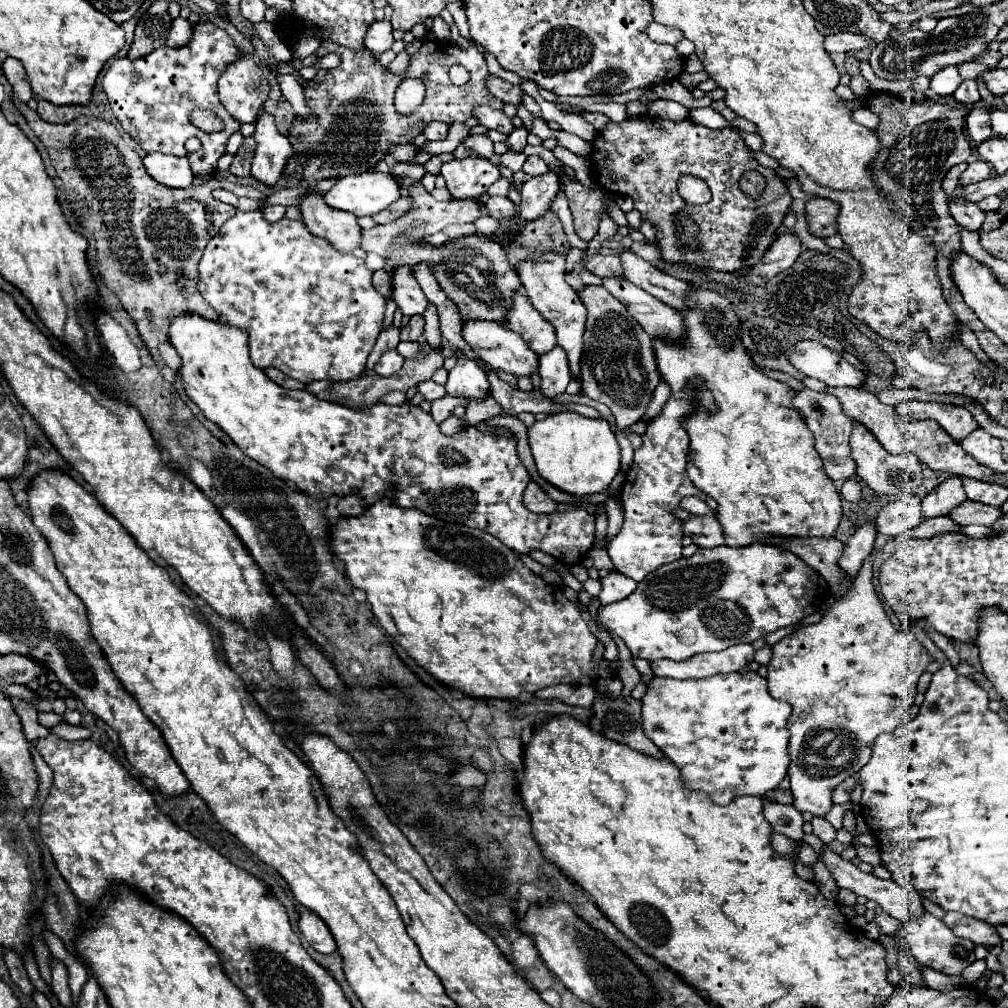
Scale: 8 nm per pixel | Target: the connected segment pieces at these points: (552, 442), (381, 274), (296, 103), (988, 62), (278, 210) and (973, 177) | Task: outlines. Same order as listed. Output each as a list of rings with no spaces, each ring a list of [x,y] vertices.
[[[578,412],[552,414],[528,428],[528,442],[540,476],[572,496],[588,496],[608,490],[620,470],[620,446],[606,420],[592,420]]]
[[[384,269],[373,273],[372,283],[376,290],[385,298],[391,295],[390,277]]]
[[[278,76],[278,84],[280,84],[280,90],[284,94],[284,98],[292,104],[296,116],[302,116],[302,118],[308,118],[310,116],[310,110],[306,106],[306,100],[304,100],[304,90],[302,90],[302,84],[296,76]]]
[[[986,50],[986,52],[982,52],[980,56],[976,56],[976,58],[974,58],[974,62],[980,62],[980,64],[984,64],[984,66],[988,66],[988,68],[994,68],[994,66],[1000,62],[1000,58],[1002,58],[1002,54],[1000,54],[1000,52]]]
[[[266,206],[266,208],[262,210],[262,214],[264,214],[266,220],[276,222],[276,220],[284,218],[284,214],[286,214],[286,206]]]
[[[972,160],[968,164],[968,168],[962,172],[960,184],[966,186],[970,182],[982,182],[982,180],[986,180],[990,176],[992,176],[992,170],[990,170],[990,166],[984,160]]]

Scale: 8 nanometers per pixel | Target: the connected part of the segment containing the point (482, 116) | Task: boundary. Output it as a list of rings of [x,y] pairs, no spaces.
[[[478,108],[476,118],[480,120],[482,126],[486,126],[490,130],[498,130],[504,134],[510,134],[514,130],[512,120],[504,112],[494,112],[492,108]]]

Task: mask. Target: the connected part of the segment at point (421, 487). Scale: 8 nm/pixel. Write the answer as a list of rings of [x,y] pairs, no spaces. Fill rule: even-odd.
[[[184,314],[184,316],[172,320],[172,324],[170,324],[170,344],[178,350],[178,354],[182,358],[180,376],[182,376],[182,382],[184,382],[184,390],[198,404],[200,412],[208,420],[212,420],[214,424],[218,424],[246,456],[250,456],[258,464],[266,466],[276,478],[286,480],[286,482],[294,482],[300,492],[306,492],[306,494],[310,494],[314,498],[322,498],[322,494],[326,494],[326,496],[334,496],[334,494],[336,496],[348,496],[348,494],[354,492],[356,496],[362,498],[364,506],[372,506],[376,500],[382,498],[382,492],[392,492],[394,490],[394,494],[392,494],[394,502],[398,506],[402,506],[402,508],[416,508],[416,510],[420,510],[424,514],[430,514],[430,516],[442,516],[440,520],[444,520],[444,522],[456,522],[456,524],[466,524],[468,528],[480,528],[482,532],[488,532],[488,534],[496,536],[502,544],[514,548],[518,554],[530,554],[532,550],[542,550],[542,552],[554,556],[556,560],[568,558],[568,564],[578,564],[582,560],[582,556],[586,556],[588,550],[592,548],[596,520],[586,510],[574,508],[565,512],[556,511],[551,514],[532,514],[532,512],[528,512],[524,508],[522,494],[524,494],[524,490],[526,490],[530,482],[530,474],[524,468],[524,464],[520,462],[520,458],[518,458],[516,438],[514,436],[496,436],[496,434],[488,434],[488,432],[482,432],[478,428],[472,428],[472,426],[466,426],[460,432],[456,432],[452,436],[446,436],[446,434],[438,432],[438,426],[436,426],[436,422],[432,422],[430,414],[422,412],[420,406],[412,406],[408,400],[404,404],[398,404],[398,406],[390,406],[390,404],[380,402],[380,404],[372,404],[372,406],[362,408],[362,410],[354,410],[354,408],[348,408],[348,406],[342,406],[342,404],[336,404],[336,402],[320,400],[320,398],[316,398],[314,394],[310,394],[306,390],[286,390],[286,388],[274,384],[260,368],[256,368],[250,362],[246,332],[242,332],[240,328],[230,328],[228,324],[204,320],[204,318],[196,316],[196,314]]]

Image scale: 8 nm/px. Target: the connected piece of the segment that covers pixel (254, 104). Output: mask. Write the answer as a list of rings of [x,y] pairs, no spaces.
[[[242,56],[220,76],[218,92],[222,106],[230,112],[230,116],[244,124],[258,118],[258,112],[268,98],[270,86],[254,60]]]

